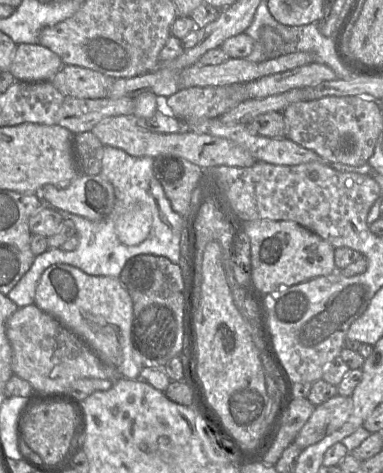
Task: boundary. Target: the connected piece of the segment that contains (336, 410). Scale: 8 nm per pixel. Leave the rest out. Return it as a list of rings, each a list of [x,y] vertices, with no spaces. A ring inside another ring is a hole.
[[[336,395],[315,407],[312,415],[304,424],[294,443],[301,449],[320,442],[326,436],[340,429],[353,410],[351,397]]]

